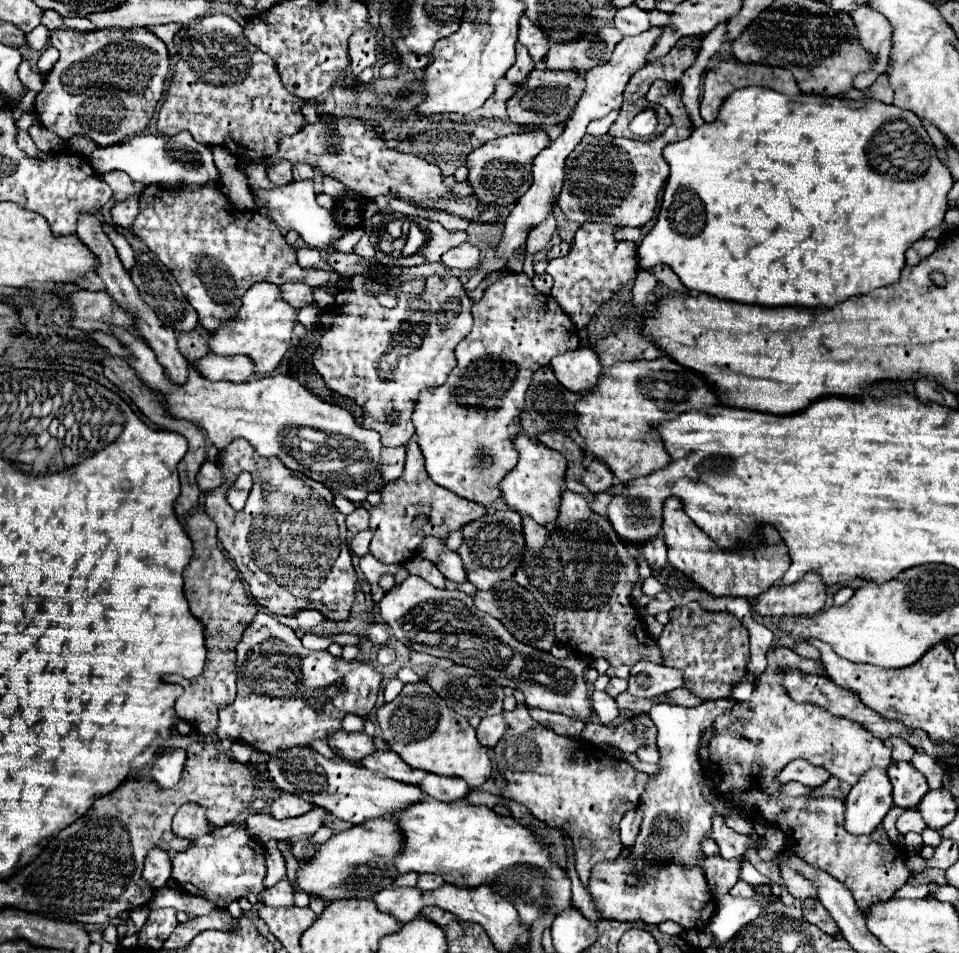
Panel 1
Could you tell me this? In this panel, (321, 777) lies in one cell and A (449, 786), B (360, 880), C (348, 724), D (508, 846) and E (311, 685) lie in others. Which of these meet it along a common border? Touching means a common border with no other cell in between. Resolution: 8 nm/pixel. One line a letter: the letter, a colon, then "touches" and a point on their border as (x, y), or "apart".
A: touches (420, 790)
B: touches (372, 819)
C: apart
D: touches (408, 806)
E: touches (286, 749)

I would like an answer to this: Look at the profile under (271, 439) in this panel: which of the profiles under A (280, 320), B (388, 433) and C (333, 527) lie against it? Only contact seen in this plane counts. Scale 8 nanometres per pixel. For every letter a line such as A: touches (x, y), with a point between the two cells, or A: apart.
A: touches (265, 374)
B: touches (379, 435)
C: touches (280, 461)

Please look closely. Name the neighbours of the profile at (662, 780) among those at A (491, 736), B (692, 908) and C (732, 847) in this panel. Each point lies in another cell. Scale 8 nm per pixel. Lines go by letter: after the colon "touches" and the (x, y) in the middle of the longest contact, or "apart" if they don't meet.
A: apart
B: touches (659, 861)
C: touches (710, 821)

